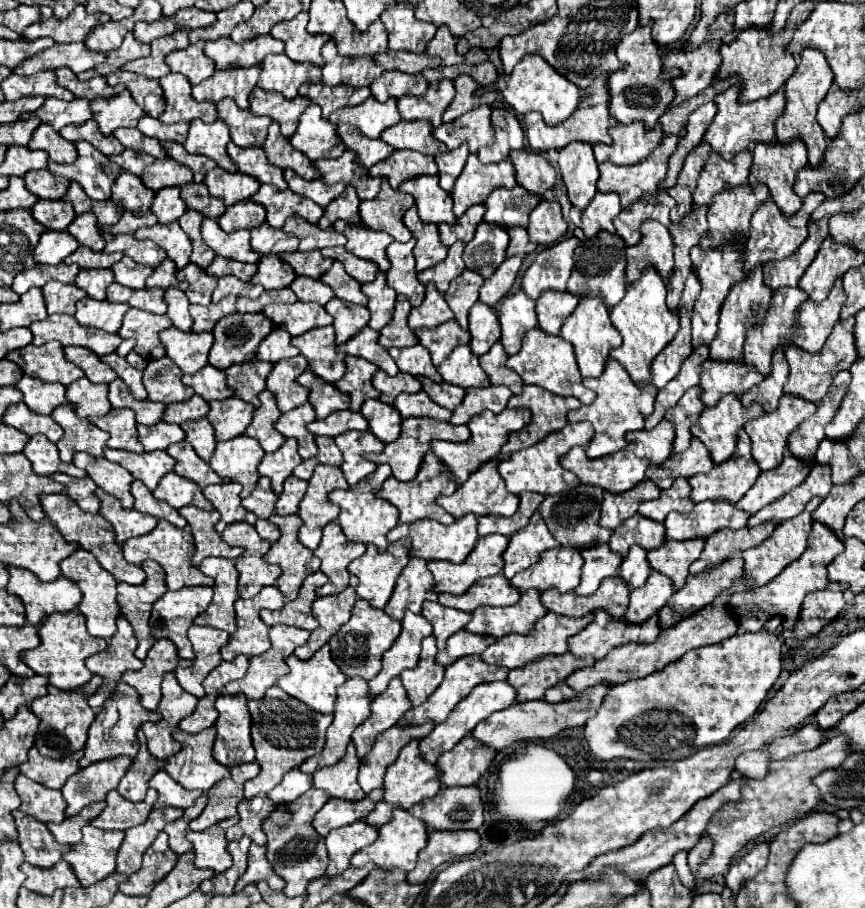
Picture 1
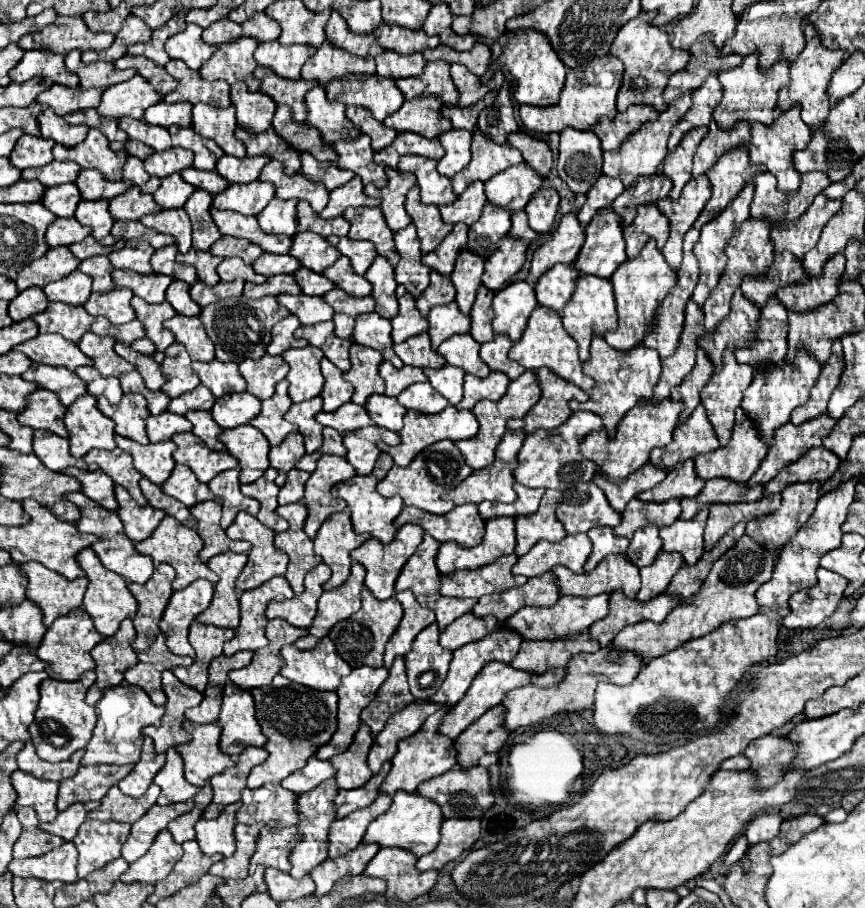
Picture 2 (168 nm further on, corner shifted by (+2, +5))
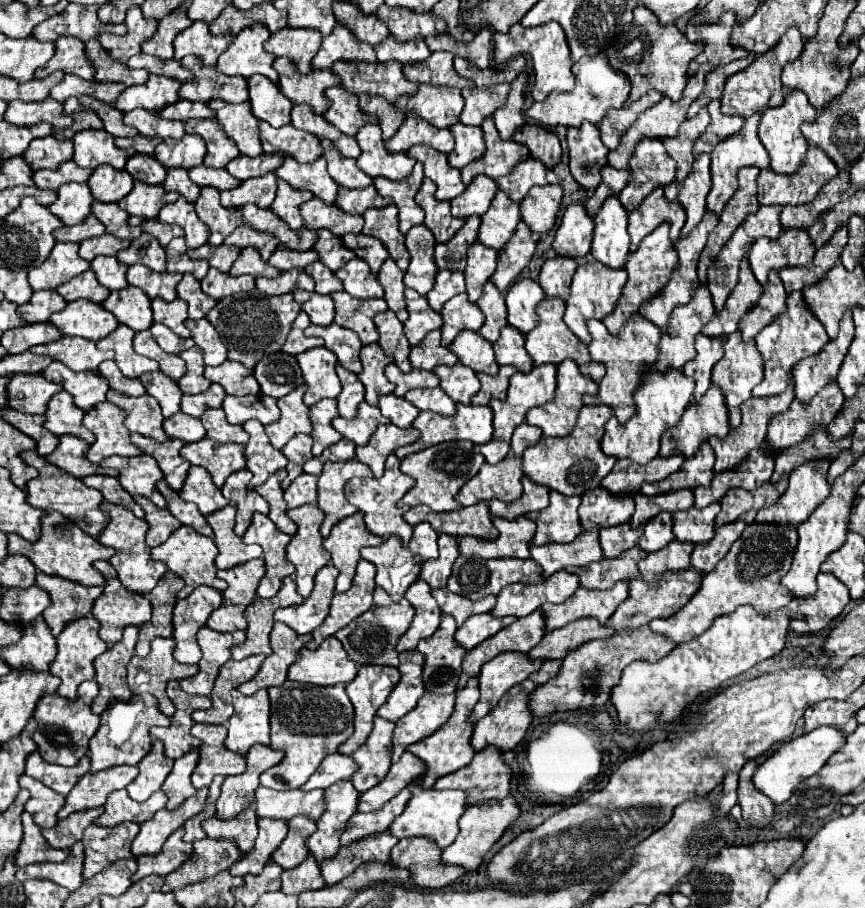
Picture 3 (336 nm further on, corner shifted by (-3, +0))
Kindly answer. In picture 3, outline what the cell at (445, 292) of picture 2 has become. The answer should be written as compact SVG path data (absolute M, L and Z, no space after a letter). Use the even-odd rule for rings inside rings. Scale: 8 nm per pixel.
M441 269L441 271L437 271L435 287L427 293L429 307L439 313L441 307L443 307L443 303L449 301L451 297L459 295L459 293L465 293L465 279L463 279L463 273L461 273L461 271L447 271L447 269Z

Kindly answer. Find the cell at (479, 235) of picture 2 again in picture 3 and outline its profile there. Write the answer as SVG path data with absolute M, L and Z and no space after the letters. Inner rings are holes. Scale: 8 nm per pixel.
M497 195L493 197L493 203L485 217L481 217L481 227L479 227L479 243L491 249L501 249L513 235L521 221L521 211L519 205L513 203L507 195Z

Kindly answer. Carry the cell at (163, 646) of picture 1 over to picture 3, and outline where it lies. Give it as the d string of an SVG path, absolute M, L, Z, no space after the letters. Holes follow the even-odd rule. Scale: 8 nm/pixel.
M153 639L151 643L151 653L147 657L133 657L127 667L127 681L129 689L137 693L151 693L159 701L159 709L171 717L175 713L175 707L171 699L165 693L167 681L171 679L185 679L191 677L199 671L197 665L183 665L173 659L173 639ZM143 677L143 679L137 679Z

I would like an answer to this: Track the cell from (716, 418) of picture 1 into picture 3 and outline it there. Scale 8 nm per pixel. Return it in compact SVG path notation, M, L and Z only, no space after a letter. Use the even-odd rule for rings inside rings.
M735 331L733 335L727 337L725 341L725 355L723 359L713 367L713 375L711 381L713 385L717 385L723 391L725 397L725 405L727 405L727 413L729 413L729 427L731 431L737 429L737 425L741 423L741 413L739 413L739 405L745 403L751 397L751 391L757 383L761 383L763 379L763 363L761 363L761 355L755 349L755 343L743 343L741 341L741 333Z

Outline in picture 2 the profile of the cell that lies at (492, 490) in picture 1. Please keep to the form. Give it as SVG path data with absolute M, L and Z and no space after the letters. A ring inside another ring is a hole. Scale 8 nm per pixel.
M508 430L496 450L496 460L492 462L492 466L486 466L482 470L474 470L464 482L460 482L452 492L444 494L446 500L452 500L454 504L480 504L484 500L490 500L490 502L514 502L516 500L516 492L512 490L512 484L514 484L514 468L518 466L518 452L520 452L520 446L524 442L526 434L522 430Z

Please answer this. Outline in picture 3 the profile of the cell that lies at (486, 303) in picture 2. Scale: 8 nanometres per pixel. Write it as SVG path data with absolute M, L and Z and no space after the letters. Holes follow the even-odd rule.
M491 281L485 283L483 295L477 301L477 307L485 315L485 323L479 329L479 335L491 343L499 339L501 329L507 325L507 311L505 311L505 295L493 287Z

